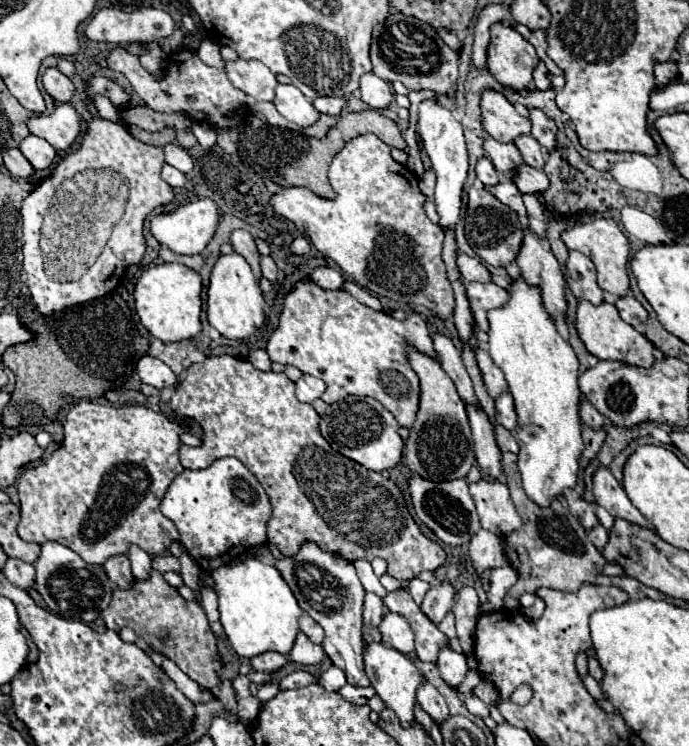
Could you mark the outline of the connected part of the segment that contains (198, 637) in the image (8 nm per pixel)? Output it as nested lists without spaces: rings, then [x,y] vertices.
[[[150,571],[150,577],[142,583],[136,579],[128,589],[114,589],[112,601],[100,617],[112,631],[120,631],[122,627],[134,629],[134,633],[152,649],[172,659],[192,681],[200,685],[200,689],[212,689],[218,685],[222,659],[218,655],[216,637],[210,631],[206,613],[196,601],[188,603],[182,599],[178,591],[164,581],[162,573]]]

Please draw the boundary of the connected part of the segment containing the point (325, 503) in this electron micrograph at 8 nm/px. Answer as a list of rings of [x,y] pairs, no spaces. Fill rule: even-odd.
[[[232,355],[206,357],[202,363],[192,363],[172,399],[170,407],[182,419],[192,419],[202,427],[202,445],[180,445],[180,463],[186,469],[208,467],[214,459],[236,457],[240,459],[262,483],[272,503],[272,517],[266,525],[268,543],[276,545],[282,555],[294,555],[304,541],[314,541],[328,551],[338,551],[348,561],[382,557],[388,563],[388,575],[398,581],[412,579],[420,571],[436,571],[444,565],[444,549],[424,537],[414,523],[400,489],[384,475],[364,469],[354,461],[334,451],[318,431],[320,415],[308,403],[300,403],[294,395],[294,383],[284,373],[258,371],[250,361]]]

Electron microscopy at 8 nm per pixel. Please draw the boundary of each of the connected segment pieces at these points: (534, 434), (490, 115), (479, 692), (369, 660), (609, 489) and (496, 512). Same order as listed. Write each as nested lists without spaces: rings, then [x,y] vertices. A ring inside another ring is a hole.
[[[516,277],[510,283],[508,289],[508,303],[490,309],[488,321],[490,321],[490,341],[488,351],[492,361],[504,371],[504,377],[508,381],[508,389],[514,397],[518,425],[512,429],[512,437],[520,445],[518,453],[518,469],[522,473],[522,485],[528,497],[538,503],[540,507],[548,507],[552,497],[558,497],[562,489],[570,489],[576,485],[578,477],[578,457],[582,453],[582,437],[580,437],[580,417],[578,417],[578,403],[580,403],[580,389],[578,389],[578,357],[568,341],[562,339],[558,333],[554,319],[546,311],[542,303],[542,291],[538,285],[530,285],[524,281],[524,277]]]
[[[484,89],[480,109],[482,127],[496,141],[512,143],[518,135],[530,133],[530,121],[524,115],[520,115],[502,93],[494,89]]]
[[[482,681],[478,687],[474,687],[472,693],[476,697],[480,697],[484,703],[496,703],[496,699],[498,699],[498,693],[490,681]]]
[[[366,643],[364,645],[364,665],[366,665],[366,675],[372,683],[372,687],[382,697],[386,707],[390,707],[398,715],[398,719],[404,727],[412,725],[412,721],[414,721],[412,709],[416,703],[416,689],[424,681],[422,673],[414,667],[414,663],[404,653],[396,651],[394,647],[386,647],[382,643]]]
[[[600,467],[594,477],[594,497],[596,503],[602,505],[612,517],[622,517],[626,521],[632,521],[640,527],[648,527],[646,519],[642,517],[642,513],[630,503],[630,499],[626,497],[622,485],[614,479],[614,475],[608,471],[608,467]]]
[[[484,477],[476,483],[470,483],[470,493],[474,497],[482,529],[506,535],[522,527],[522,519],[516,513],[506,483]]]

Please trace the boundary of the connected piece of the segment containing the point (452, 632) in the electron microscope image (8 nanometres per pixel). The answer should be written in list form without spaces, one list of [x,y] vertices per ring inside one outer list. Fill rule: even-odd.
[[[450,611],[450,613],[446,613],[446,617],[442,619],[442,623],[438,625],[438,629],[448,637],[448,639],[452,639],[452,637],[456,637],[456,627],[454,627],[454,613]]]

